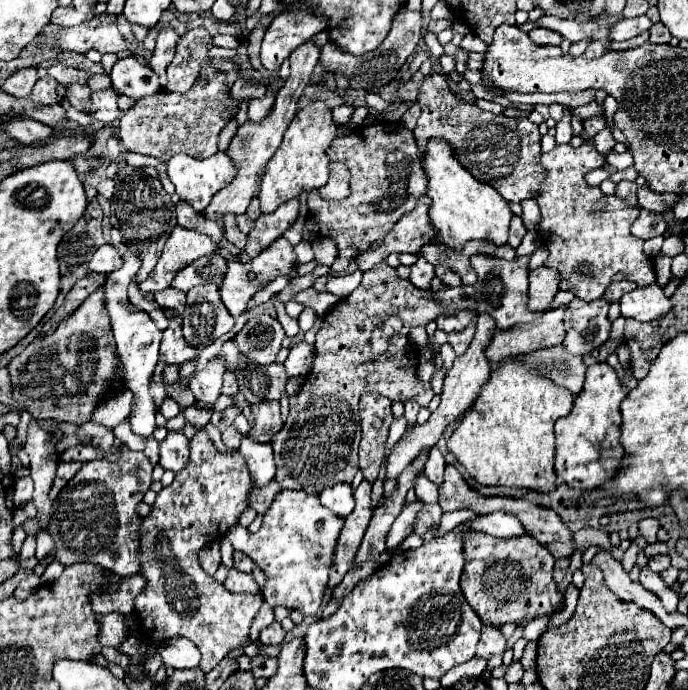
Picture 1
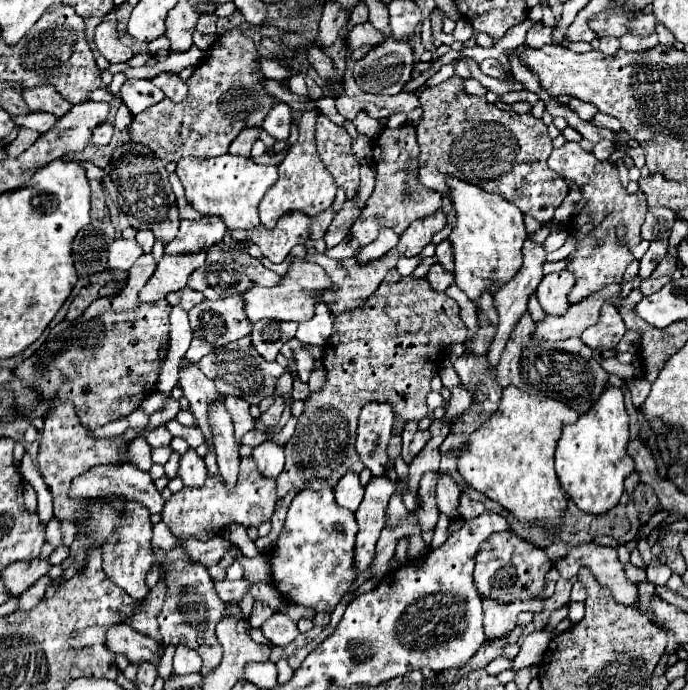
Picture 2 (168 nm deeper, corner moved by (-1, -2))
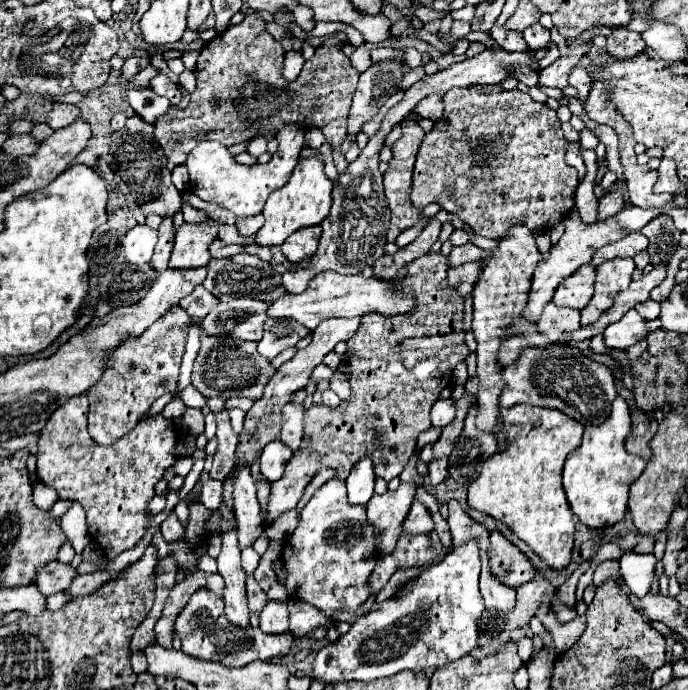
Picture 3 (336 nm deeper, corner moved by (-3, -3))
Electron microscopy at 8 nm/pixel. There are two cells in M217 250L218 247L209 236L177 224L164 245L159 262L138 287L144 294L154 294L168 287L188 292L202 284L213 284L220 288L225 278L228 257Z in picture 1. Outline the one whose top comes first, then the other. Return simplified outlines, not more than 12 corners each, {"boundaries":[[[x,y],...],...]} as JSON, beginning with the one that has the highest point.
{"boundaries":[[[177,224],[138,287],[154,294],[177,272],[217,250],[209,236]],[[205,255],[177,272],[171,286],[220,288],[228,257]]]}

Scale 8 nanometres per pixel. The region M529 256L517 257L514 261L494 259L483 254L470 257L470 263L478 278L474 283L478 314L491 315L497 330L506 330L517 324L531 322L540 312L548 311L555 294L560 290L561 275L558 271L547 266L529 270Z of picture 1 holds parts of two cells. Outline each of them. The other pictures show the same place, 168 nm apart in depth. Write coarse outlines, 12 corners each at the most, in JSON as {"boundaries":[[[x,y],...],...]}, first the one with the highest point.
{"boundaries":[[[529,256],[470,257],[478,314],[531,322]],[[547,266],[528,272],[528,309],[548,311],[561,275]]]}

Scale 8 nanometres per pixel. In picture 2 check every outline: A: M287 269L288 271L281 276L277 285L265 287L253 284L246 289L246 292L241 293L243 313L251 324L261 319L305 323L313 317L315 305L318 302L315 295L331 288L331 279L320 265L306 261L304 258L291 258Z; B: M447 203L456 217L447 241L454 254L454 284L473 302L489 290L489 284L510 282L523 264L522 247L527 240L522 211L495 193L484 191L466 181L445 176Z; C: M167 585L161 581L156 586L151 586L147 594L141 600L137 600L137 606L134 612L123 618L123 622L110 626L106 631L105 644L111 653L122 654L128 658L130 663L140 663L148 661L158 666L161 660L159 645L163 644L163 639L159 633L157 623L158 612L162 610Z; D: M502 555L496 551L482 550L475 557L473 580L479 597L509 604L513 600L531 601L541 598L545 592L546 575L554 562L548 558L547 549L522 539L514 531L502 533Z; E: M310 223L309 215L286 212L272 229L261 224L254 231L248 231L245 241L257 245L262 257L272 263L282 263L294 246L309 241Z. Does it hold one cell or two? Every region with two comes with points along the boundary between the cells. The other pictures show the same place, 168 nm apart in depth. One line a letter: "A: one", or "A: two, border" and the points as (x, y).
A: one
B: one
C: two, border (123, 622), (139, 632), (150, 636), (159, 644)
D: one
E: one

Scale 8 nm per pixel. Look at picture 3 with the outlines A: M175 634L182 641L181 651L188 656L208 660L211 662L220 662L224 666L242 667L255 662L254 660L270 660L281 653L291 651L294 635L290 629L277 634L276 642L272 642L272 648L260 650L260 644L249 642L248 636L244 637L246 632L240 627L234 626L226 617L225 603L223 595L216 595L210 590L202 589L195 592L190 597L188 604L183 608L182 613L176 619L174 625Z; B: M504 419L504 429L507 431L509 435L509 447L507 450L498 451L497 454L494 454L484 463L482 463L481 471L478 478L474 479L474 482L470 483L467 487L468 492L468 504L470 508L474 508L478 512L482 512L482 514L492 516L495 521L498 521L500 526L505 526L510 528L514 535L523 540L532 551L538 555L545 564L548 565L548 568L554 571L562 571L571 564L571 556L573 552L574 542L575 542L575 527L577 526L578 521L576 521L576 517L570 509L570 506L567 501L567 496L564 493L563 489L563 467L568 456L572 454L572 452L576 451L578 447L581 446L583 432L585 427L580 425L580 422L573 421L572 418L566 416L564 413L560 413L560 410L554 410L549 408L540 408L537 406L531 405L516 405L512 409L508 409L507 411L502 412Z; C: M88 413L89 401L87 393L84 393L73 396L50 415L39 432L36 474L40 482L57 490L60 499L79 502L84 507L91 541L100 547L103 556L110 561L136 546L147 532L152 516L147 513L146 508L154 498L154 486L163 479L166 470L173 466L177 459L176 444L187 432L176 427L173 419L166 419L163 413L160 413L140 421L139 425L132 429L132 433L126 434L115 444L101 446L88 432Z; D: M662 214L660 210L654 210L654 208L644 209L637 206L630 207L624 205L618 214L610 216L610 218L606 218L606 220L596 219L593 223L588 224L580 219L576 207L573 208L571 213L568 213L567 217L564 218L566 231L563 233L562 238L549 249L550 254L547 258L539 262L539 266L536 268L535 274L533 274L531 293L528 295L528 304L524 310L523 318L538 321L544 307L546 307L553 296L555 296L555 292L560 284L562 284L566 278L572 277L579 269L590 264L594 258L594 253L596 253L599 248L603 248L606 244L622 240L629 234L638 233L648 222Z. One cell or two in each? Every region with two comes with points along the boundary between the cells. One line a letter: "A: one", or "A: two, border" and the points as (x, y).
A: one
B: one
C: one
D: one

